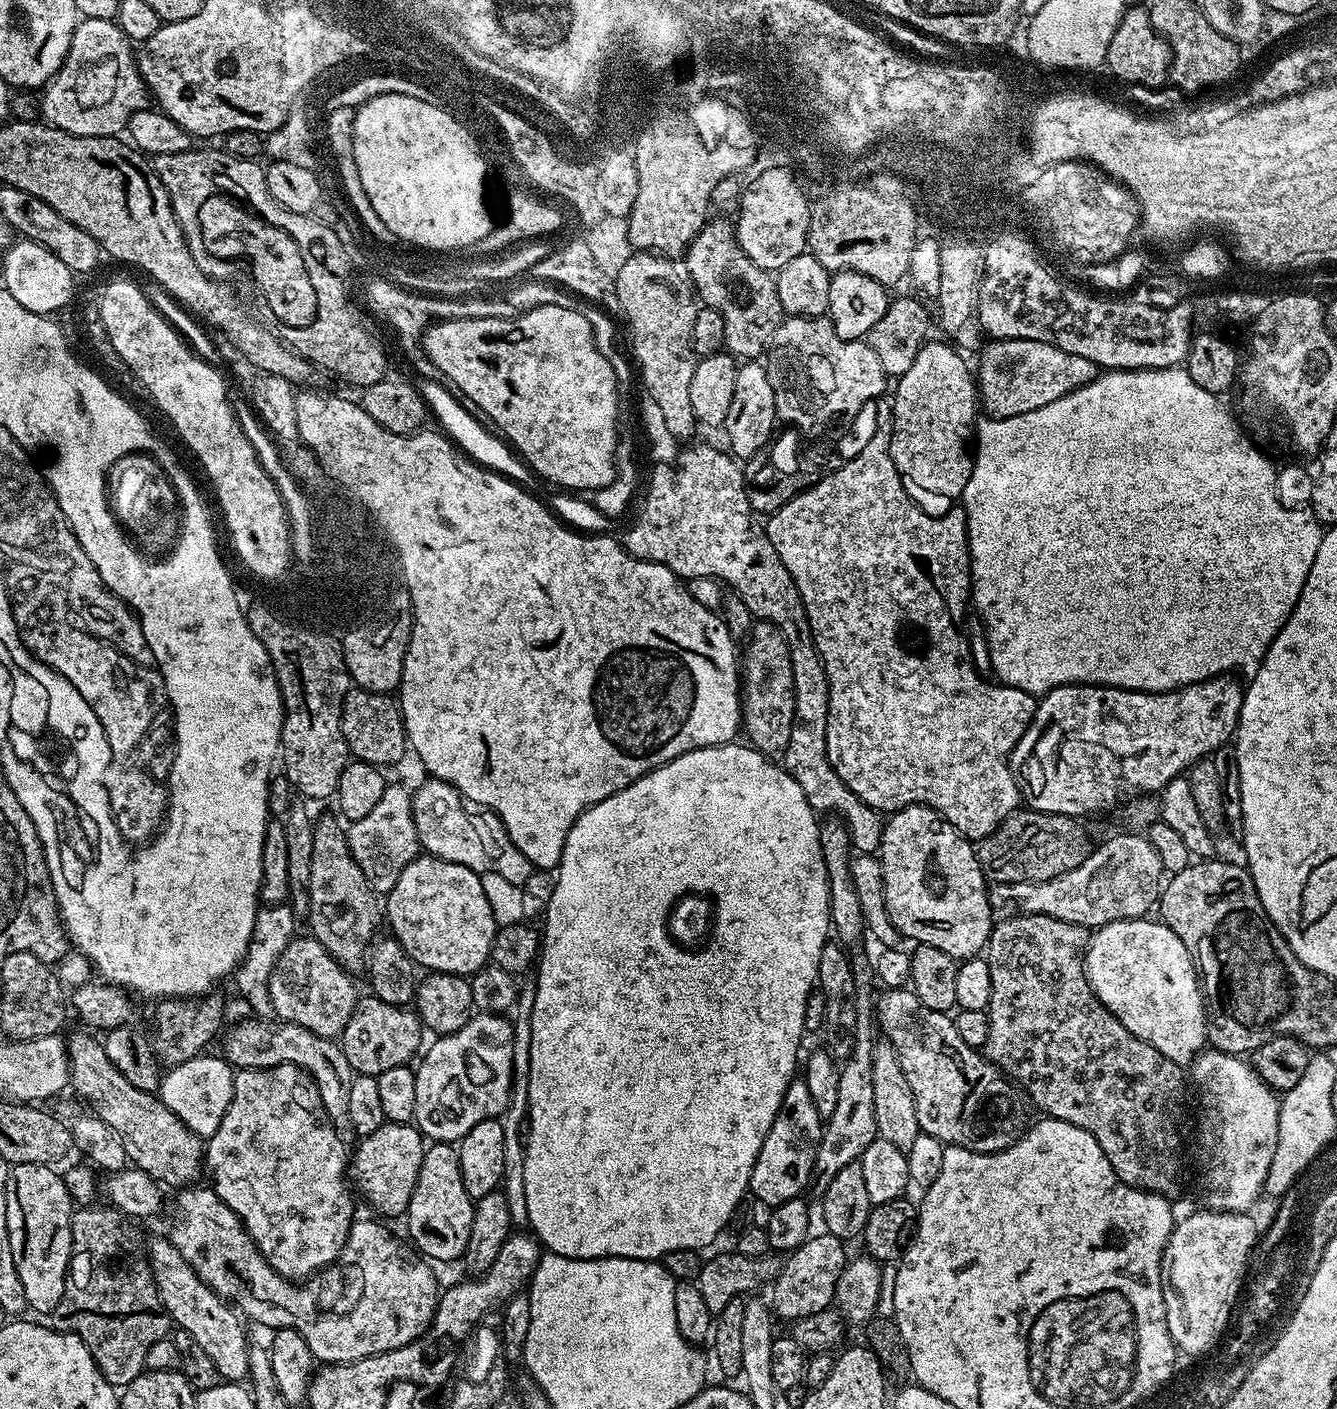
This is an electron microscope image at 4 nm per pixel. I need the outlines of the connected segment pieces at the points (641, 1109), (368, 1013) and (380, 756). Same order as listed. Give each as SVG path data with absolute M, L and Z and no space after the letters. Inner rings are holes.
M740 742L716 744L712 748L690 750L658 766L654 771L647 772L642 778L635 780L630 786L610 794L610 798L587 808L574 822L570 834L566 834L566 846L562 850L562 858L554 872L556 885L552 888L552 897L548 900L548 913L544 916L542 947L538 957L540 973L535 973L534 976L537 994L532 1016L533 1036L530 1038L529 1098L526 1119L527 1123L532 1125L532 1129L524 1149L528 1223L535 1239L547 1251L559 1256L575 1260L602 1260L605 1256L621 1256L631 1260L659 1261L674 1250L702 1250L707 1244L714 1242L714 1238L725 1231L723 1228L727 1226L728 1220L730 1224L735 1217L738 1202L749 1191L748 1183L752 1177L754 1162L758 1158L758 1150L762 1150L762 1142L766 1142L766 1134L770 1134L770 1126L774 1126L774 1118L782 1106L782 1098L797 1075L798 1061L801 1059L800 1039L805 1039L806 1036L804 1031L806 1002L808 995L818 984L816 975L822 946L830 940L828 875L820 845L821 821L817 813L813 812L810 802L806 802L806 794L802 794L802 786L794 782L789 772L784 771L779 763L769 760L755 748L741 744ZM684 888L704 888L704 892L712 892L712 896L716 896L716 904L720 904L720 924L716 924L716 940L712 940L712 948L708 948L708 952L680 952L680 948L676 948L676 944L668 944L668 936L664 936L664 912L668 912L668 904L672 904L672 900L676 900L676 896L680 896Z
M371 994L365 996L365 1000L364 997L357 999L354 1014L350 1014L350 1022L346 1022L338 1043L353 1073L377 1077L386 1070L394 1070L394 1066L408 1064L411 1056L415 1057L421 1051L422 1025L411 1007L382 1002Z
M355 686L348 689L346 698L342 702L342 738L346 738L349 753L357 760L365 760L367 764L385 766L396 764L406 752L406 737L404 735L404 718L400 714L400 705L391 695L383 692L371 692L365 688Z

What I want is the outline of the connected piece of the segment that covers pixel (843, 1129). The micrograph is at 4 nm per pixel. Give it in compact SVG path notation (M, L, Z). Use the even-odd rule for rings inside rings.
M857 971L856 974L856 1029L852 1035L852 1053L839 1065L838 1102L834 1106L834 1114L823 1125L820 1134L820 1145L816 1147L816 1157L812 1167L810 1192L816 1198L826 1194L826 1186L834 1182L845 1166L857 1163L860 1156L877 1140L874 1106L874 1050L878 1043L878 1022L874 1017L874 996L872 1000L872 984L874 976L871 971Z

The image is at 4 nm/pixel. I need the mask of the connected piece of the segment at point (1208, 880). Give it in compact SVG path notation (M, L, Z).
M1217 858L1198 860L1184 867L1182 871L1169 877L1158 901L1159 919L1178 934L1188 952L1196 953L1200 944L1188 944L1188 940L1196 940L1196 936L1204 936L1232 904L1236 904L1236 896L1248 888L1253 882L1252 875L1243 865L1220 862Z

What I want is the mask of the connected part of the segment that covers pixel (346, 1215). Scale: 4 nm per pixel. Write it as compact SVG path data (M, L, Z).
M298 1066L241 1068L234 1075L234 1094L218 1130L206 1140L206 1168L218 1198L238 1214L266 1262L278 1274L297 1282L333 1264L352 1229L353 1189L346 1179L350 1156L322 1106L318 1086Z

